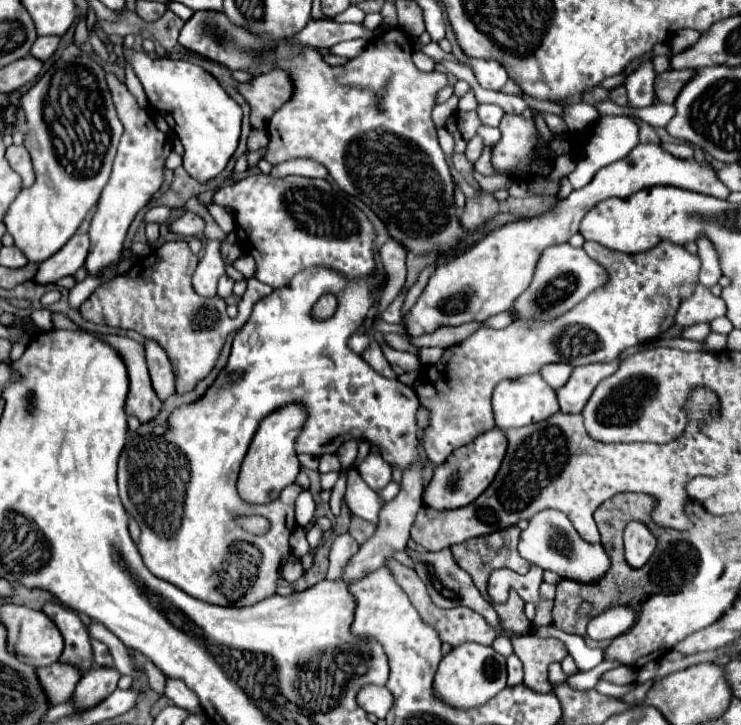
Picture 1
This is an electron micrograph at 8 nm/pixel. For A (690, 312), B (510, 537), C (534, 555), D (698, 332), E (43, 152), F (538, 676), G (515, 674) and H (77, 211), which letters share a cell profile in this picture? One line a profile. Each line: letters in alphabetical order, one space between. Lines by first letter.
A
B
C
D
E H
F
G

